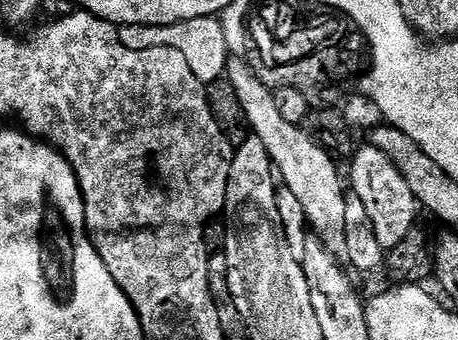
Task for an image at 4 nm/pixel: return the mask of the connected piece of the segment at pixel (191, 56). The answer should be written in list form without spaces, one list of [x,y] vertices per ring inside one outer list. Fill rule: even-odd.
[[[199,16],[170,26],[125,24],[119,29],[119,34],[126,50],[154,50],[154,46],[170,46],[170,50],[186,54],[186,63],[189,64],[190,70],[194,70],[194,78],[198,78],[206,86],[225,75],[230,59],[224,25],[215,16]]]

